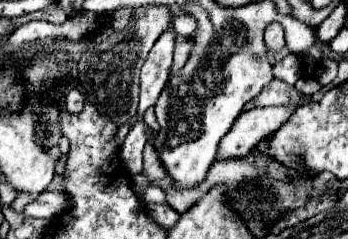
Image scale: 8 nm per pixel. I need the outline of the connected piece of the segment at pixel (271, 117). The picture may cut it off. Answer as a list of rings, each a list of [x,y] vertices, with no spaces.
[[[279,105],[243,111],[235,119],[231,131],[223,137],[223,143],[219,143],[219,159],[247,155],[259,141],[273,135],[285,121],[289,121],[295,109],[297,107],[293,105]]]

